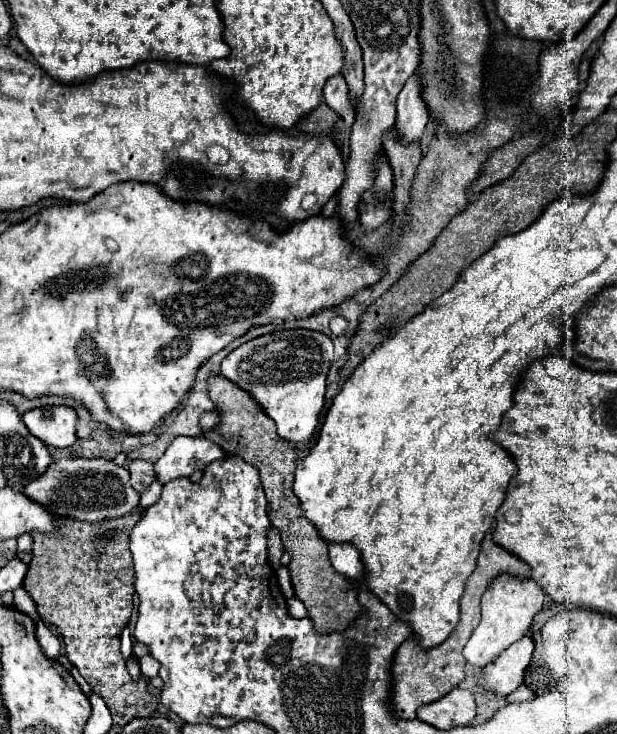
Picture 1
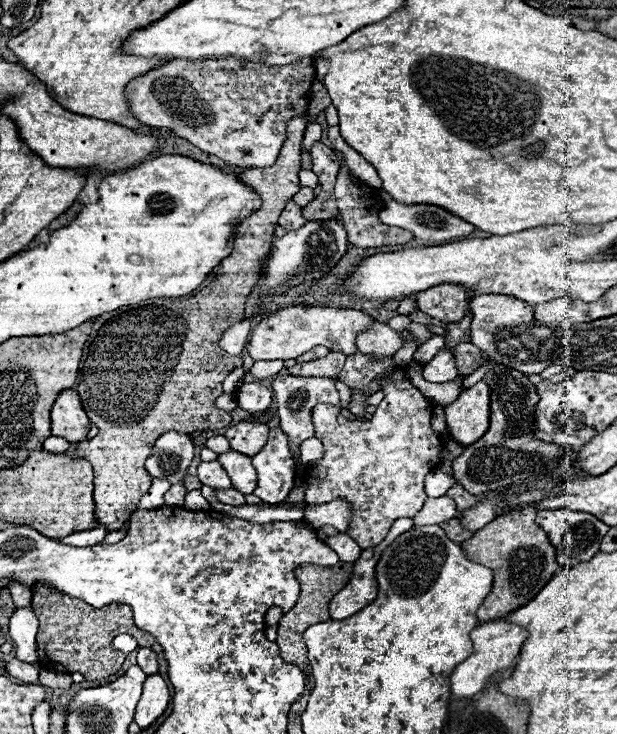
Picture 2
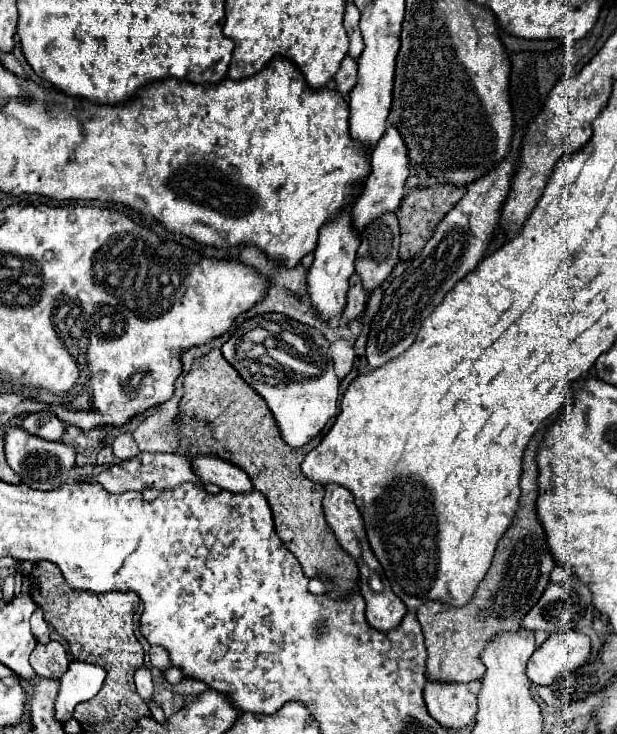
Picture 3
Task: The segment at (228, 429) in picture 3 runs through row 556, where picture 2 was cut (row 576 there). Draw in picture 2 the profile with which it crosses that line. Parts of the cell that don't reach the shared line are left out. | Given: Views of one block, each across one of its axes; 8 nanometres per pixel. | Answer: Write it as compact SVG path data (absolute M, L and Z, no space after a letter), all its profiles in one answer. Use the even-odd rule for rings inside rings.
M338 562L334 566L316 566L316 564L300 564L296 570L294 570L298 582L300 582L300 598L296 602L296 606L286 612L282 616L282 620L278 622L278 638L276 638L276 644L280 648L280 656L284 662L288 664L294 664L298 666L306 676L310 674L310 668L308 668L308 658L306 658L306 644L304 644L304 632L308 630L308 626L312 624L318 624L318 622L326 622L330 618L330 612L328 612L328 604L332 600L332 596L336 596L346 584L348 580L352 578L352 564L350 562Z

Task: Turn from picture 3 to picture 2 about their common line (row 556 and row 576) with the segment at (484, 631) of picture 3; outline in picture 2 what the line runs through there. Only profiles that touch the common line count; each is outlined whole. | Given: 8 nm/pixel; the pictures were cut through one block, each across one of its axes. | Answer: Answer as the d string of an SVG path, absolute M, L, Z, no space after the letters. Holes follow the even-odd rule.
M534 506L500 514L482 530L476 530L470 540L460 544L470 560L494 570L494 586L490 590L490 596L476 612L478 622L504 618L520 606L528 604L556 574L556 550L552 548L546 532L534 522L534 516Z

